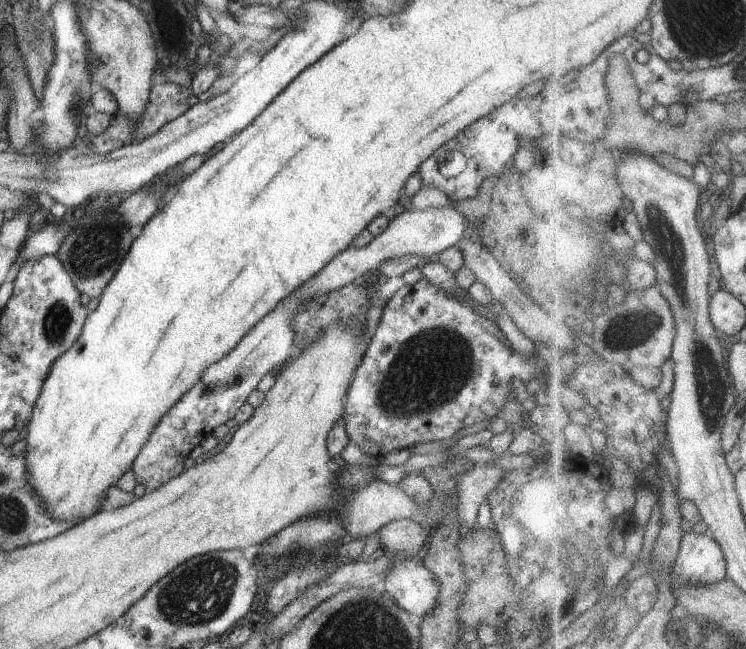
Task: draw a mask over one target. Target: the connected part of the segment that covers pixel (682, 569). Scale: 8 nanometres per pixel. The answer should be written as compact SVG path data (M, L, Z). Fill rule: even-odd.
M690 529L685 533L681 554L675 562L675 576L686 584L692 586L700 586L701 584L716 584L726 580L729 574L728 561L726 553L720 542L714 540L714 537L709 532L700 534Z

